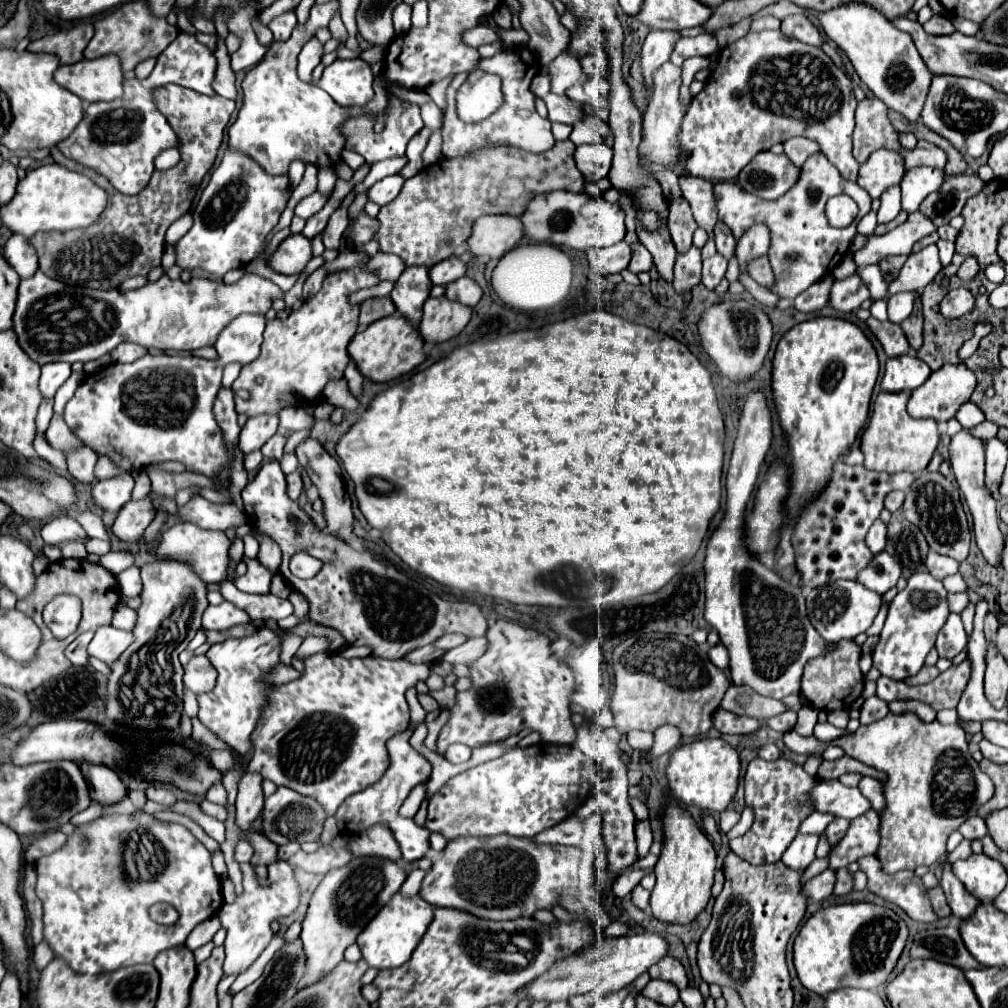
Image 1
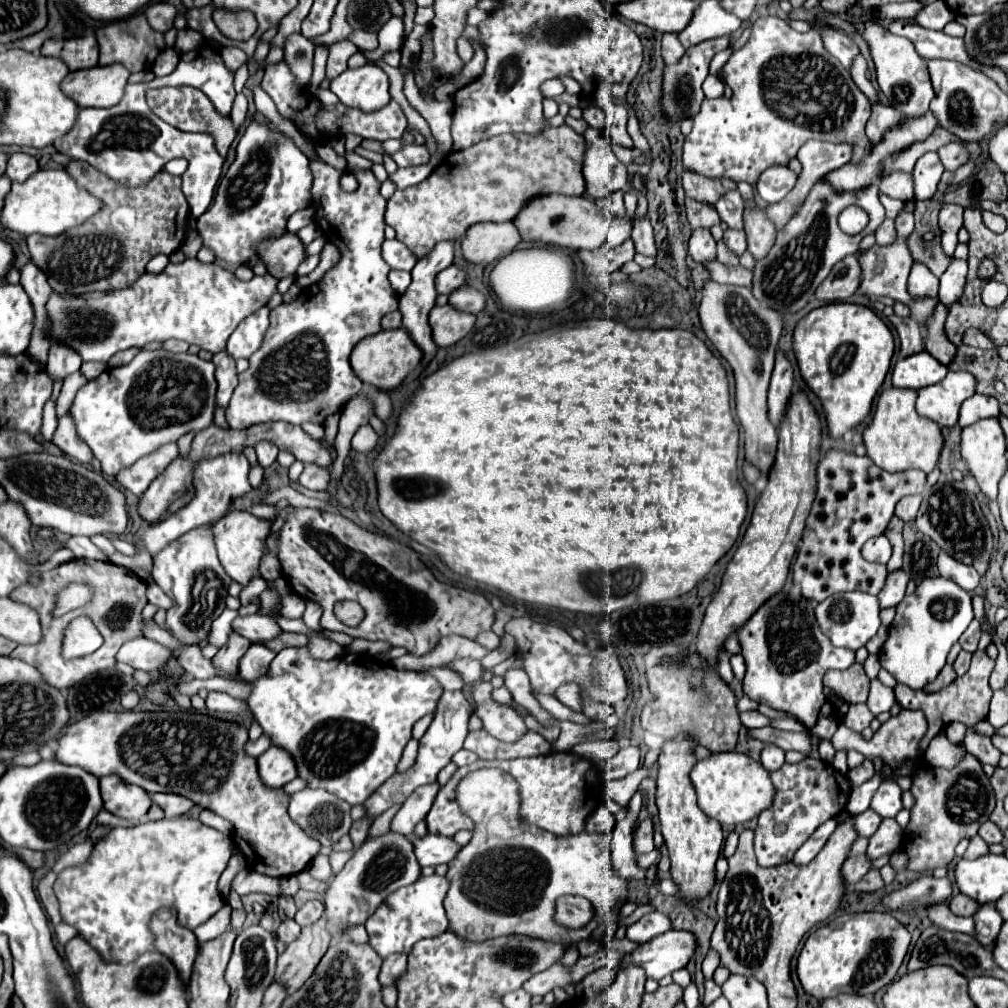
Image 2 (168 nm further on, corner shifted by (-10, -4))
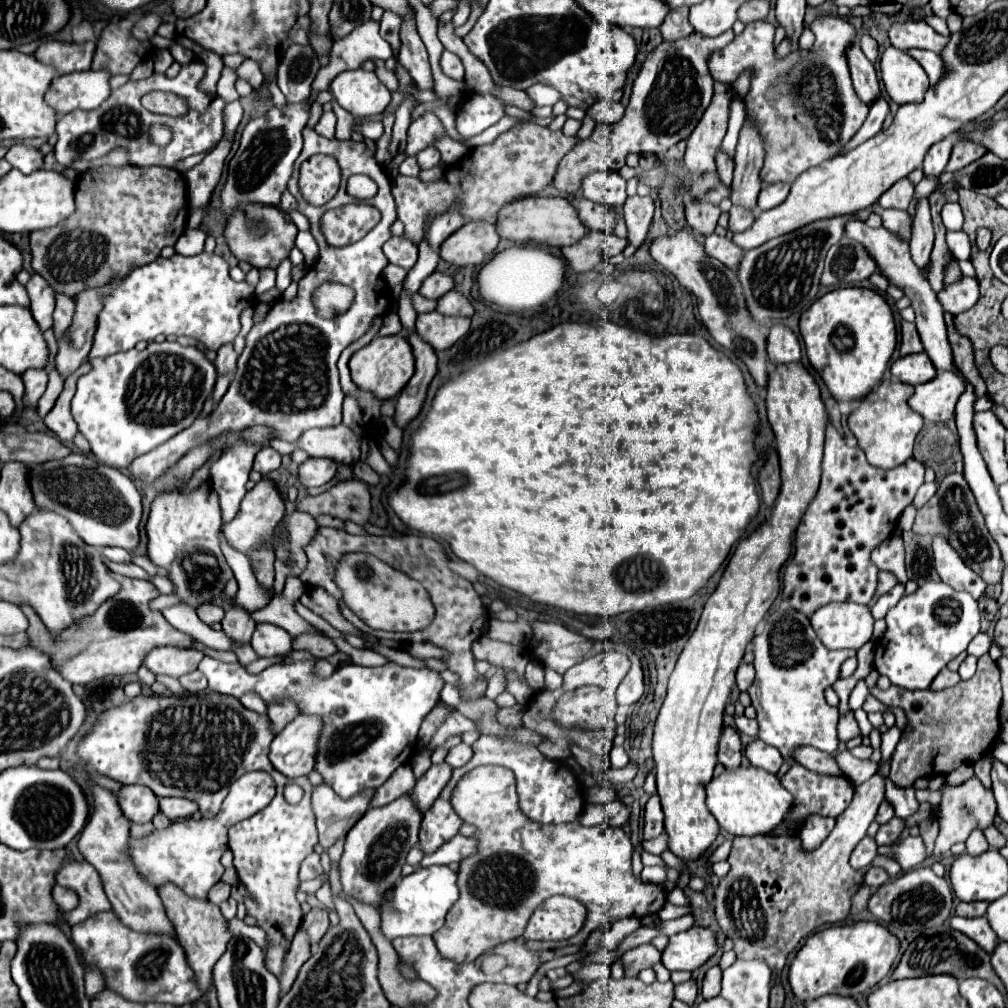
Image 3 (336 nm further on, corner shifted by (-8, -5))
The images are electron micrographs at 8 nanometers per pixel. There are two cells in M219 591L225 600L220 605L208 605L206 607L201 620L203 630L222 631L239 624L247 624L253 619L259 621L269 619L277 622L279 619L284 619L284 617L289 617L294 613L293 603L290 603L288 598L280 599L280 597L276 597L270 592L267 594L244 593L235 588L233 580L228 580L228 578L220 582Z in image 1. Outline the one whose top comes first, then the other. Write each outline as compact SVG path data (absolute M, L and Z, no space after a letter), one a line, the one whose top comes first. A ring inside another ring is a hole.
M228 578L220 582L219 591L225 600L234 603L240 610L244 610L250 620L269 619L277 622L294 613L293 603L290 603L288 598L280 599L270 592L267 594L244 593L235 588L233 580L228 580Z
M224 600L220 605L208 605L201 620L203 630L226 630L230 627L249 623L250 617L234 603Z

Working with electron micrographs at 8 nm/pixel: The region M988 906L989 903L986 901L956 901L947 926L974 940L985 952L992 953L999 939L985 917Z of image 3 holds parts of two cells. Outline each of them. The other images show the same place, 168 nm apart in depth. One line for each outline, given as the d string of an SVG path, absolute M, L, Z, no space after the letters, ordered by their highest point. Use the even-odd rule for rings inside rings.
M986 901L974 902L954 902L953 915L963 916L963 918L976 918L986 915L989 903Z
M952 915L947 926L957 932L962 932L968 936L968 939L974 940L985 952L992 953L994 945L999 940L985 916L963 918L963 916Z

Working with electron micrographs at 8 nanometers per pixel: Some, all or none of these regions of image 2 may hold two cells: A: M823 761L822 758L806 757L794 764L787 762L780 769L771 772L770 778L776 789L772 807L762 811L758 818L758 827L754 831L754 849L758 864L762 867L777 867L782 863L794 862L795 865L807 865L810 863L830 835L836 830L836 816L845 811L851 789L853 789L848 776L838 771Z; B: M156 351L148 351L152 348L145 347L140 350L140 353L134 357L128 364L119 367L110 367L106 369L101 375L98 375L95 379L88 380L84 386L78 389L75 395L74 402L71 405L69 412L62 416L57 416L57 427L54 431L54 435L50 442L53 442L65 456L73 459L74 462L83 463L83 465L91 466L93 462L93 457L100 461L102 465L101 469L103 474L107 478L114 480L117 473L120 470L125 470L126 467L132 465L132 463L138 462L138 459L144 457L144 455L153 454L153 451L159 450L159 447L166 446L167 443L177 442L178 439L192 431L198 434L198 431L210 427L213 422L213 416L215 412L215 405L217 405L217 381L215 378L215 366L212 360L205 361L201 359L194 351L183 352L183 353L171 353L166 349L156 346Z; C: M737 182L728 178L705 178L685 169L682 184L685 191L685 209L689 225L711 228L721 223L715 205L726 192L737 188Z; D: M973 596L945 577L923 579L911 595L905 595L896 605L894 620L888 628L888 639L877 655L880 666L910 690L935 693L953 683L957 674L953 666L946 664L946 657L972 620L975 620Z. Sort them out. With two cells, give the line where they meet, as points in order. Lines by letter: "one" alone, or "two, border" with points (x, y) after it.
A: two, border (835, 818), (826, 820), (793, 853), (792, 861)
B: two, border (70, 412), (77, 435), (87, 445), (93, 456)
C: two, border (685, 196), (691, 196), (714, 206)
D: two, border (946, 665), (935, 677), (923, 689)

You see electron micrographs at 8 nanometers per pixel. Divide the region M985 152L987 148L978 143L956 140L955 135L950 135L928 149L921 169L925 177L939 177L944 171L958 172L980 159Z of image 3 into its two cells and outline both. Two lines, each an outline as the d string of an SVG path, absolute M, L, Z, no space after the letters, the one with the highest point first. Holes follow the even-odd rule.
M950 135L944 138L944 140L936 142L936 144L928 149L923 164L921 164L925 177L939 177L945 171L955 142L955 135Z
M956 140L950 153L945 172L958 172L968 167L974 160L980 159L987 152L987 148L978 143L966 140Z

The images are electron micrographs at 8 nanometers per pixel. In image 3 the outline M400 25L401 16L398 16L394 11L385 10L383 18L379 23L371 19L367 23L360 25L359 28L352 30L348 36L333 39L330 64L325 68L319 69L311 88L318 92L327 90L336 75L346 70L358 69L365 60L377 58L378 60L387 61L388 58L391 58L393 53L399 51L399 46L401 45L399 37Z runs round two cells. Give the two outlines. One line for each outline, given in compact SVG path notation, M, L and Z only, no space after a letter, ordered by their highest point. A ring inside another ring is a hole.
M385 10L383 13L383 18L379 22L379 31L382 38L390 44L393 53L399 51L399 46L401 45L399 37L399 28L401 25L401 16L398 16L396 12L391 10Z
M371 19L348 36L333 39L330 64L319 69L311 88L318 92L327 90L340 72L358 69L368 59L387 61L392 55L390 44L380 34L379 23Z

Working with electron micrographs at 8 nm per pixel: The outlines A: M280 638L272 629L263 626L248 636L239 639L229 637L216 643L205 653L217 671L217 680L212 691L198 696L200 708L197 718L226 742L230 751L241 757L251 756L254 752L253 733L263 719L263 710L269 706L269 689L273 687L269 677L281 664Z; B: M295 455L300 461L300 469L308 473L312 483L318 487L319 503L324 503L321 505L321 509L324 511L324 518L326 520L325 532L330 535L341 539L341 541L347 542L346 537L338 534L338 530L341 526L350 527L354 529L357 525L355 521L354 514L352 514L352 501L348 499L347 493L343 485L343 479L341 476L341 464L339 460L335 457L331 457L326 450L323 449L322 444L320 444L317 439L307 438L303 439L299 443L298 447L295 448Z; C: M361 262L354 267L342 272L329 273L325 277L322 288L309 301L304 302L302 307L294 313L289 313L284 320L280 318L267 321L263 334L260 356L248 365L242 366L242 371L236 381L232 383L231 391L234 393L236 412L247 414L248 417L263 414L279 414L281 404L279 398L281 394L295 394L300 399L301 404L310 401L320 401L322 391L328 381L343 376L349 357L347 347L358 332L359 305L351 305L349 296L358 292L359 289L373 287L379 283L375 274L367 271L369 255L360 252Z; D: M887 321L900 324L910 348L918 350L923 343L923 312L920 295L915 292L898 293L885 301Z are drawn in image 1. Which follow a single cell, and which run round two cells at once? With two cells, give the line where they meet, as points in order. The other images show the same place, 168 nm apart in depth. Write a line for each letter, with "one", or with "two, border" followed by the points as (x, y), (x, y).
A: one
B: one
C: one
D: two, border (917, 294), (914, 297), (910, 314), (899, 323)

